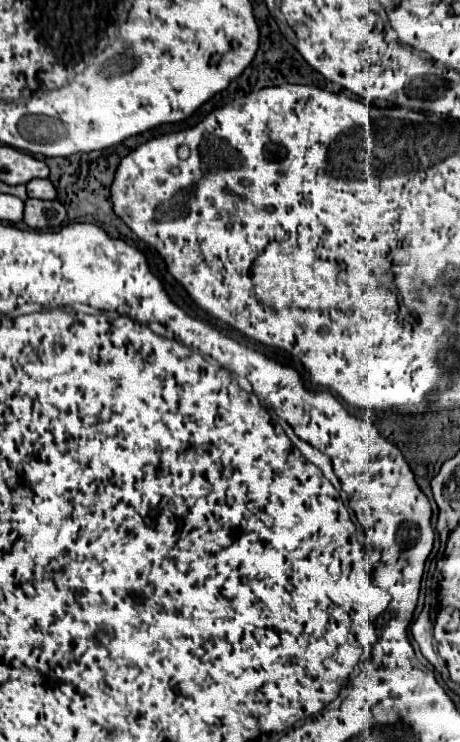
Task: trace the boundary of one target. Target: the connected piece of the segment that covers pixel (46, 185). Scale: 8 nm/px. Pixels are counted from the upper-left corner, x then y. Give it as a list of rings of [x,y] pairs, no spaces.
[[[30,180],[26,188],[28,188],[28,198],[40,198],[40,200],[56,198],[56,190],[50,180]]]

